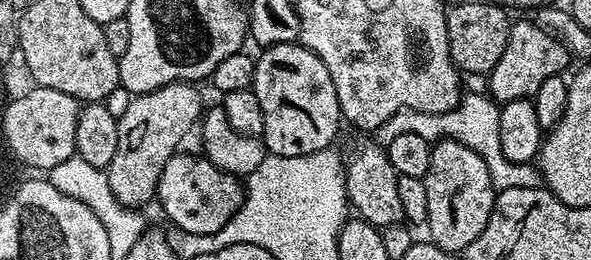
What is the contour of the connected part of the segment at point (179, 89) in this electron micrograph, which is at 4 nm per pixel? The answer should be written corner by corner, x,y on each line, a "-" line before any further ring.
176,81
175,83
173,83
173,85
158,87
154,91
150,91
149,93
141,93
131,98
126,113
122,115
119,120
117,120
117,151
114,152
113,161
109,163
108,167
106,168
106,172
108,174
108,190
111,191
112,197
114,198
114,200
116,200
117,205
121,207
144,207
140,205
144,205
147,203
148,200
153,200
153,198
156,197
156,188
158,187
158,183
162,179
166,163
170,158
175,157
178,150
181,148
180,140
182,140
183,137
191,131
191,129
193,132
194,126
197,124
197,122
201,120
202,108
200,109
200,93
196,89
199,88
197,88
195,84
185,83
183,81

